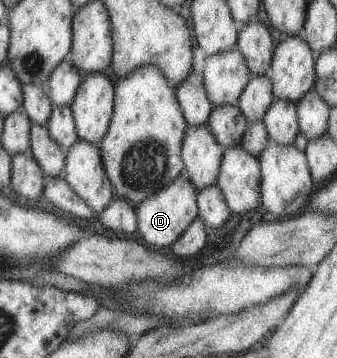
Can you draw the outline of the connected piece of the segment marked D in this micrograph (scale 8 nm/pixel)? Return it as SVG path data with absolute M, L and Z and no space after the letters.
M185 174L177 175L169 184L158 188L151 196L144 198L134 207L136 212L136 238L156 250L168 250L185 227L198 216L196 188Z

